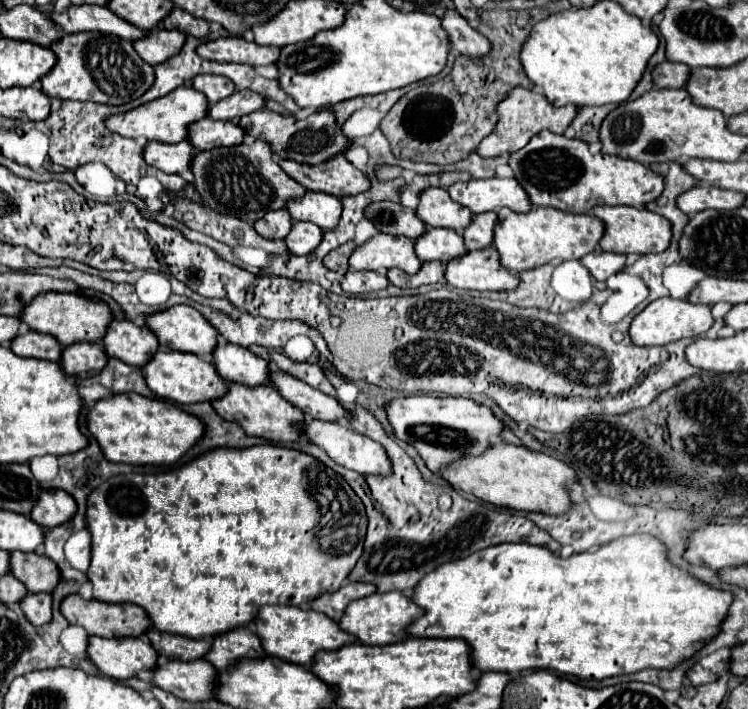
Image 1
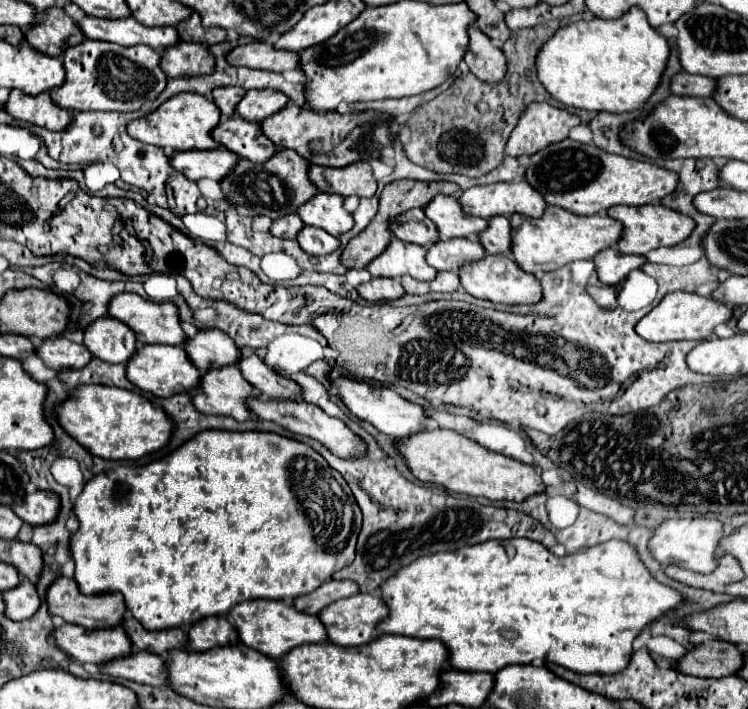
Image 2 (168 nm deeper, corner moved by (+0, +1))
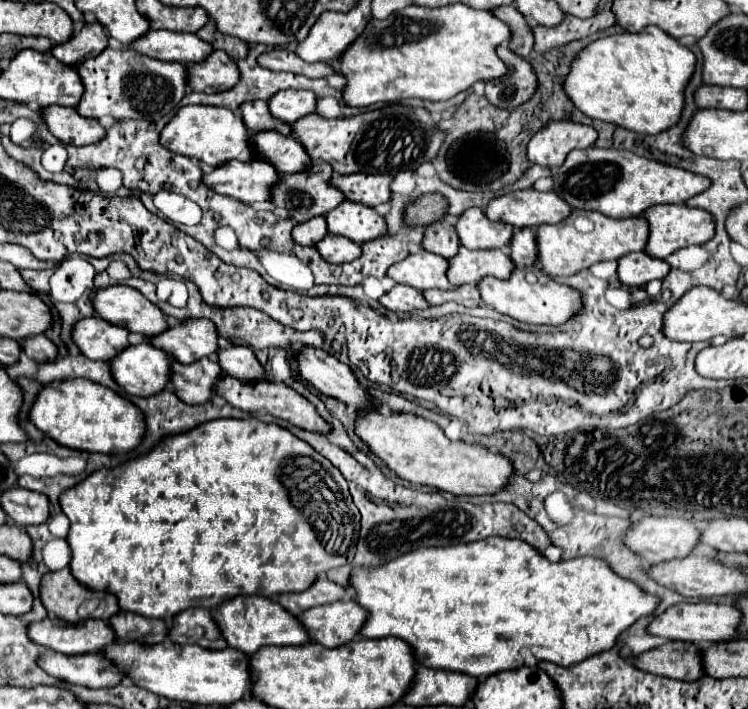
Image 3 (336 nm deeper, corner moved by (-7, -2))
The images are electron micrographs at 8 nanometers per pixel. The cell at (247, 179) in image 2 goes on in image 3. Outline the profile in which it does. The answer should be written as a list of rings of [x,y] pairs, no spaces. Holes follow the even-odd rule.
[[[322,162],[322,170],[320,170],[320,166],[312,166],[306,172],[282,176],[280,184],[272,192],[272,204],[288,208],[292,212],[292,220],[298,222],[298,224],[306,222],[306,220],[310,220],[314,216],[324,216],[324,214],[328,214],[328,210],[334,210],[340,202],[346,200],[344,194],[336,186],[330,184],[332,174],[334,174],[332,166]]]

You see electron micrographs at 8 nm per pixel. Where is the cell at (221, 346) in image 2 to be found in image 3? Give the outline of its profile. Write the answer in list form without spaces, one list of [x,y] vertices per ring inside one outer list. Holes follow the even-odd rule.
[[[186,318],[150,342],[182,364],[192,364],[202,356],[214,356],[218,350],[216,326],[208,318]]]

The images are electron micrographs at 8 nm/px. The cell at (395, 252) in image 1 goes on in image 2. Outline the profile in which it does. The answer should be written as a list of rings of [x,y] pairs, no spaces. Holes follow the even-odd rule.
[[[393,239],[389,247],[367,265],[367,271],[373,277],[401,277],[401,275],[411,275],[413,279],[419,281],[429,281],[435,279],[433,267],[427,265],[425,261],[425,247],[413,245],[413,243],[401,243]]]

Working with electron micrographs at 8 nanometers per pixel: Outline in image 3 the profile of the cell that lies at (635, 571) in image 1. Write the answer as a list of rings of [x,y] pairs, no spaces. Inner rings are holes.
[[[484,538],[478,542],[468,542],[460,546],[444,546],[444,548],[434,548],[434,546],[422,546],[420,550],[412,550],[408,554],[402,554],[400,558],[394,558],[392,562],[386,562],[384,566],[360,566],[352,570],[350,574],[350,588],[354,590],[354,600],[368,612],[368,618],[360,630],[362,638],[400,638],[410,644],[414,658],[418,664],[428,666],[428,668],[442,668],[442,670],[454,670],[462,672],[474,678],[486,678],[490,674],[502,672],[502,670],[514,670],[524,666],[524,652],[528,650],[538,662],[554,662],[558,666],[572,666],[576,662],[582,662],[590,658],[592,654],[598,654],[602,650],[610,650],[622,630],[626,630],[630,624],[634,624],[640,616],[646,616],[654,612],[658,606],[658,598],[652,594],[642,592],[634,582],[624,580],[608,568],[604,560],[598,558],[576,558],[576,560],[562,560],[562,562],[548,562],[536,552],[532,546],[520,542],[520,540],[510,540],[510,538]]]

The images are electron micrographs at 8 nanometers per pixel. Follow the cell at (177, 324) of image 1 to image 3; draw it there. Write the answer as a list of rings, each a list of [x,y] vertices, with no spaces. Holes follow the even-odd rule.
[[[116,284],[100,288],[92,294],[90,302],[100,318],[146,338],[152,338],[168,328],[162,310],[130,286]]]

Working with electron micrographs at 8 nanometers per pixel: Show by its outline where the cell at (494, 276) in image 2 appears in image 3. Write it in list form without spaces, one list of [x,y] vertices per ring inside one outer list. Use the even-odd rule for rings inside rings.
[[[536,266],[516,268],[510,280],[498,280],[488,276],[478,284],[478,288],[486,306],[526,324],[560,326],[582,310],[582,294],[578,290],[554,282],[550,276],[544,276]]]

